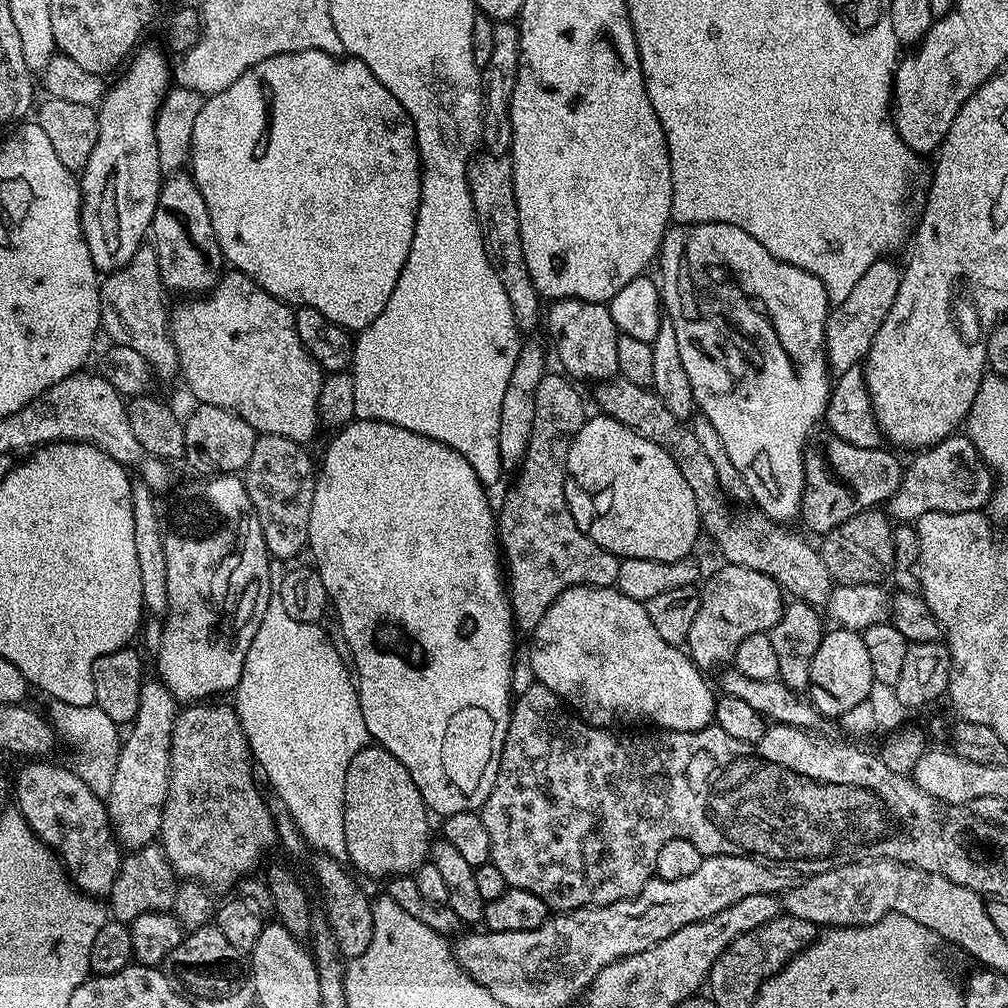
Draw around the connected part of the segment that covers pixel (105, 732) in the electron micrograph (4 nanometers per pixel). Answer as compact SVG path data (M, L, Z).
M59 702L51 705L52 716L50 723L56 729L57 737L69 740L74 747L80 751L80 757L74 763L74 771L77 776L81 776L90 786L90 790L95 796L107 797L110 790L110 782L114 782L114 770L116 769L116 759L120 753L122 743L122 732L116 723L95 704L90 706L70 706Z

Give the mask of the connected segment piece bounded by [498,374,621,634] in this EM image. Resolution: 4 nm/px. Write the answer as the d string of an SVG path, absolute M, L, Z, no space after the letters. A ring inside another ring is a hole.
M545 374L542 382L538 382L538 390L534 394L534 430L530 430L530 442L515 473L516 485L509 490L508 496L503 497L498 509L498 548L502 553L503 563L506 565L506 591L508 601L512 607L512 619L515 627L531 634L542 622L542 614L550 610L550 606L567 588L575 588L578 584L588 584L591 588L610 588L618 578L618 566L621 557L607 552L602 546L593 542L587 531L580 529L572 508L568 505L568 492L564 483L569 483L568 455L570 446L583 426L584 400L567 375L552 376Z

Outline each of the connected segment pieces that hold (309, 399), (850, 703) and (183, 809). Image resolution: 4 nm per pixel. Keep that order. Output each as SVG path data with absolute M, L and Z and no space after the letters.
M228 270L217 280L212 291L201 295L199 298L188 298L185 304L180 304L170 312L170 331L172 333L172 341L176 347L178 354L179 375L188 383L188 388L197 397L195 398L201 404L209 404L210 406L222 406L222 410L230 410L234 414L238 414L238 418L246 418L246 422L250 422L250 426L256 428L257 433L269 436L270 434L278 434L282 438L290 438L294 442L307 445L308 440L312 440L316 436L316 428L321 427L320 415L318 414L318 394L322 390L322 382L325 373L319 364L316 363L316 357L305 348L304 343L300 340L300 335L296 329L296 317L293 309L289 307L283 300L279 300L276 296L272 296L264 289L261 284L257 284L246 274L235 270Z
M839 626L825 631L818 646L818 654L814 654L814 662L810 662L806 695L813 706L825 718L839 718L846 714L846 710L858 706L858 702L869 699L873 695L872 688L874 689L874 681L863 635Z
M192 702L176 713L170 750L168 801L163 808L159 839L164 856L179 877L197 880L212 888L231 889L255 871L252 869L266 850L277 843L277 837L269 805L260 797L260 788L256 785L254 757L240 729L240 716L231 703L216 703L220 702Z

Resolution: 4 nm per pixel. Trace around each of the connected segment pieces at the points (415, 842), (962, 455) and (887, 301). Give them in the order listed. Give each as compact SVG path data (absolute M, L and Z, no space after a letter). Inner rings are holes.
M369 746L350 758L350 766L346 766L344 829L348 860L357 873L365 872L368 878L415 874L430 856L428 818L430 812L422 794L418 794L418 786L414 786L414 778L410 778L410 770L394 754Z
M967 434L950 435L942 442L935 444L933 448L917 451L913 456L916 457L909 464L907 461L903 469L898 490L886 504L887 511L893 517L896 515L897 521L915 522L922 518L922 514L931 512L958 514L959 512L979 512L989 507L994 487L994 473L980 457L972 439Z
M891 259L875 260L854 282L854 290L846 294L842 303L835 305L828 313L828 321L824 327L824 355L828 367L839 374L857 367L867 357L870 346L874 342L874 334L878 334L878 326L882 326L882 318L890 314L890 306L894 306L894 294L898 294L901 269L891 264Z

